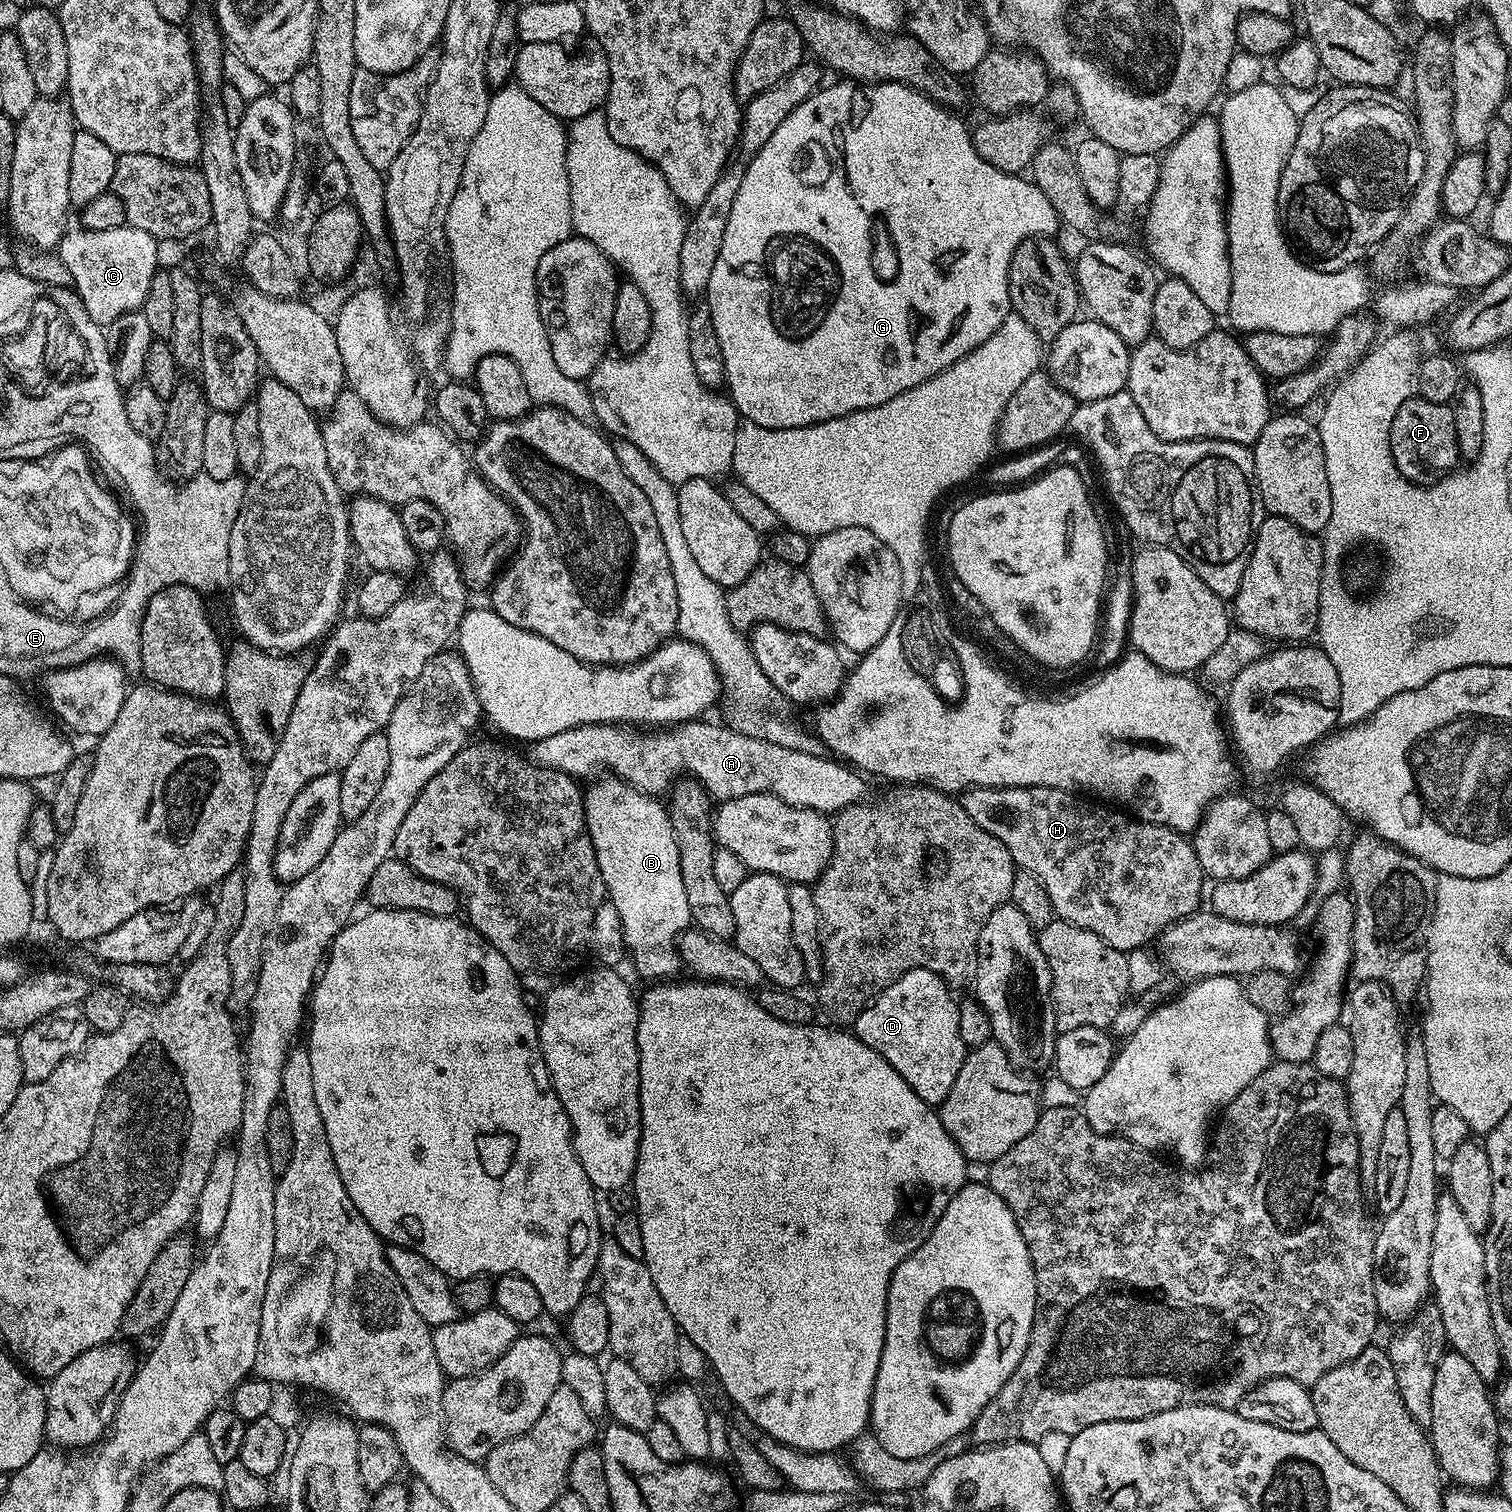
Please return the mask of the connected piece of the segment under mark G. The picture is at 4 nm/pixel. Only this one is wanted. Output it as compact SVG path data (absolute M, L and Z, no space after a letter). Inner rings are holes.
M840 78L837 81L837 84L832 84L829 88L821 87L812 96L801 102L778 126L778 130L775 130L770 140L747 161L742 184L738 189L736 199L734 199L734 206L731 207L730 218L723 235L722 248L718 253L714 270L711 271L706 291L706 303L714 318L714 334L718 338L718 346L722 346L727 395L743 419L754 422L763 428L805 428L811 424L821 424L851 412L882 406L882 402L890 402L890 398L898 398L898 394L902 394L906 390L934 378L942 370L954 366L954 362L958 362L966 354L970 354L970 350L982 346L982 342L986 342L986 338L990 338L990 334L994 334L994 330L998 330L998 326L1002 326L1002 322L1010 315L1012 303L1008 297L1008 275L1010 274L1010 258L1014 258L1014 250L1018 250L1020 243L1032 236L1051 237L1056 224L1058 228L1058 217L1054 206L1050 204L1050 198L1046 198L1046 194L1042 194L1042 190L1031 179L1015 172L1003 172L990 166L990 162L985 162L983 158L978 158L978 150L974 150L969 125L964 125L956 117L959 115L953 109L945 108L943 104L936 103L929 96L925 96L923 92L916 88L910 88L907 84L891 82L866 84L847 78Z

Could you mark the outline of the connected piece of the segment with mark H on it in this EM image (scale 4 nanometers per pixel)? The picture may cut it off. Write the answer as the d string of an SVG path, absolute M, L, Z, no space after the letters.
M1042 786L1033 788L969 788L959 797L959 802L966 810L966 814L970 814L970 818L974 818L974 822L978 822L978 826L982 826L982 830L986 830L986 834L998 838L998 842L1002 842L1002 846L1006 846L1006 850L1010 850L1012 861L1016 863L1017 869L1034 874L1044 883L1046 894L1050 894L1050 902L1059 919L1098 934L1098 938L1102 938L1120 952L1127 954L1151 945L1151 940L1153 943L1171 924L1176 924L1179 920L1184 920L1201 911L1200 899L1203 896L1205 899L1206 896L1206 888L1204 892L1206 877L1198 862L1198 854L1193 850L1191 839L1187 835L1175 832L1173 828L1167 828L1165 824L1151 824L1145 820L1135 819L1115 807L1093 802L1066 788L1043 788Z

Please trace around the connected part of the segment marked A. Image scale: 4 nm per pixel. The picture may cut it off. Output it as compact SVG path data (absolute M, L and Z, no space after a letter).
M708 718L687 720L667 730L583 724L562 730L562 734L550 734L550 738L531 741L530 759L533 764L565 772L573 778L592 778L607 770L627 784L633 784L639 792L657 798L663 797L663 792L667 793L683 772L688 775L685 777L706 789L716 802L742 798L746 794L774 794L790 806L835 814L867 797L867 779L847 763L827 755L815 756L812 750L787 748L758 736L747 736L732 728L711 724Z

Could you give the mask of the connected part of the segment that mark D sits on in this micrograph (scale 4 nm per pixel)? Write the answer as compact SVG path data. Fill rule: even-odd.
M915 968L902 974L902 978L895 980L886 991L866 1005L854 1021L854 1034L858 1039L866 1042L870 1050L882 1054L882 1058L886 1058L886 1062L890 1062L890 1066L894 1066L894 1070L902 1074L906 1086L910 1086L910 1090L914 1090L914 1094L918 1094L922 1102L933 1106L939 1106L946 1094L950 1094L950 1086L954 1086L954 1078L958 1078L958 1070L962 1070L966 1055L962 1033L958 1031L960 1006L957 997L952 995L953 989L938 974L934 974L929 968Z

